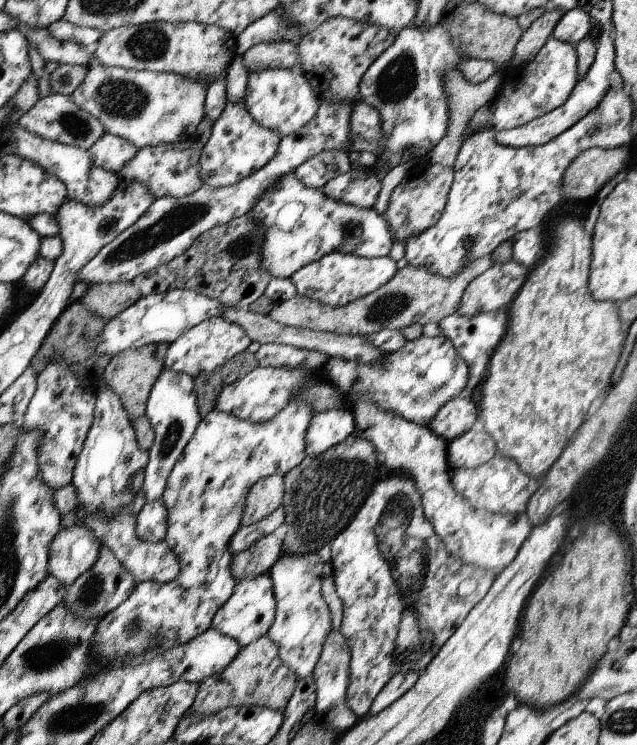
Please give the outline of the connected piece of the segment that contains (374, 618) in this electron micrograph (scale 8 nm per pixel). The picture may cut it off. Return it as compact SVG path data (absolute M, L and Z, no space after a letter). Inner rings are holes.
M390 472L384 479L379 479L375 484L373 491L368 495L368 498L363 502L358 512L353 516L353 519L348 523L348 526L331 542L331 560L333 566L333 579L336 585L336 594L340 597L343 604L343 617L339 631L347 639L349 646L349 683L346 691L346 702L350 710L361 719L369 714L373 700L378 696L378 693L386 686L388 680L396 676L398 673L405 673L410 670L416 675L420 674L430 661L437 655L437 652L446 644L446 641L454 634L468 613L478 604L497 576L496 571L489 571L484 567L477 567L470 563L465 563L461 558L449 554L449 550L445 547L444 541L441 541L429 522L426 520L423 509L421 508L421 496L416 488L415 482L408 476L400 473ZM472 577L472 593L458 594L458 586L462 584L462 580Z

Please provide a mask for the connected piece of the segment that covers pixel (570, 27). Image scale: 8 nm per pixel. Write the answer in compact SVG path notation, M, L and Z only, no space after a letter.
M576 7L565 11L563 17L558 21L552 37L575 45L589 36L592 28L592 19L583 8Z

